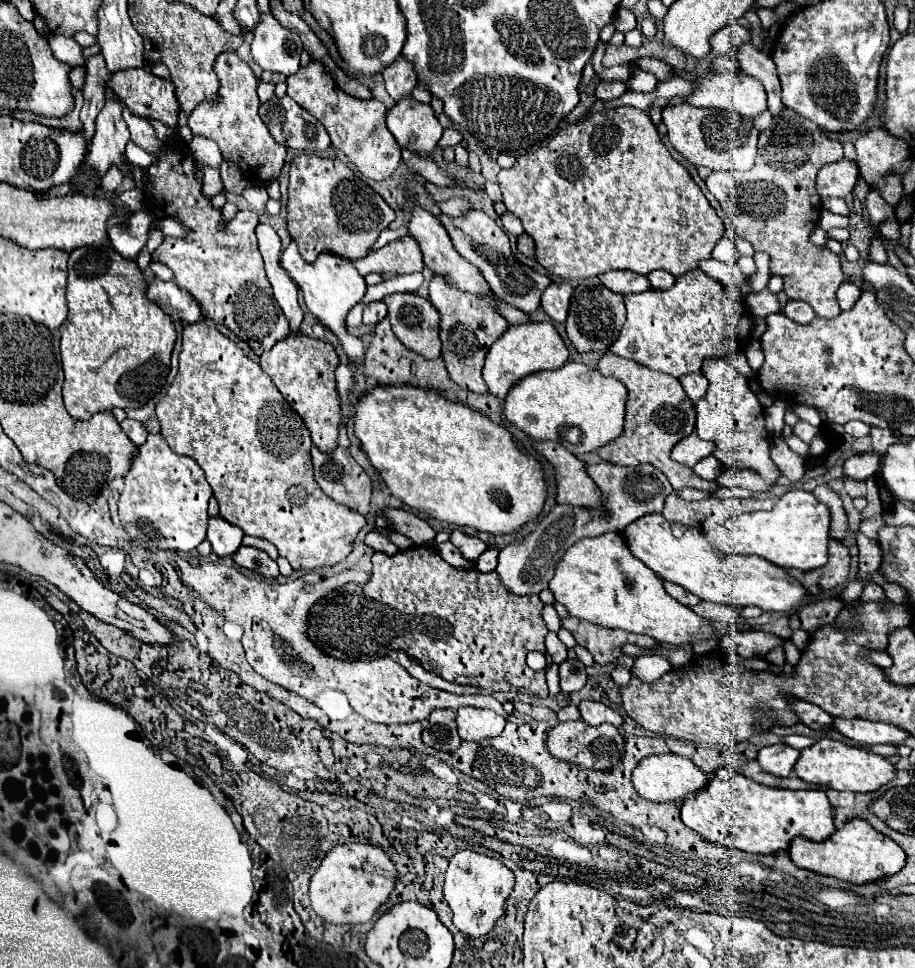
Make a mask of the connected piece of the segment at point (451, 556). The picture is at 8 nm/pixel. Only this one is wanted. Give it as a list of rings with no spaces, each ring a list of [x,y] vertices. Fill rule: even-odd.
[[[450,542],[438,544],[436,550],[438,550],[438,554],[440,554],[450,566],[454,566],[454,568],[458,568],[458,570],[472,570],[472,568],[474,568],[474,562],[464,560],[464,556],[460,556],[460,550],[458,550],[456,546],[452,546]]]

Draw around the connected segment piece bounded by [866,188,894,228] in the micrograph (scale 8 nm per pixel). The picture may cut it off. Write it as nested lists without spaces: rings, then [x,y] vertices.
[[[870,188],[868,196],[866,196],[866,210],[870,214],[870,222],[874,228],[878,228],[882,224],[882,220],[886,220],[886,216],[894,216],[894,208],[890,204],[884,202],[884,198]]]

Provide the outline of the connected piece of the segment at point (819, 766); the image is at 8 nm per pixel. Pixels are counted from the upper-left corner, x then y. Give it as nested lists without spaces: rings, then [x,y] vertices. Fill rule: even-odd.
[[[832,738],[818,740],[812,748],[800,752],[800,758],[794,766],[798,778],[808,784],[816,784],[832,790],[850,790],[850,792],[876,792],[880,786],[896,778],[896,766],[884,756],[878,756],[864,746],[846,746]]]

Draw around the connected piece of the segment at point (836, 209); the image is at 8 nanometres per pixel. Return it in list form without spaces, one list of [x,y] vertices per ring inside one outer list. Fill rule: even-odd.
[[[828,198],[828,200],[822,202],[822,208],[832,212],[832,214],[840,214],[840,216],[850,214],[850,210],[848,210],[848,206],[846,206],[846,202],[842,198]]]

